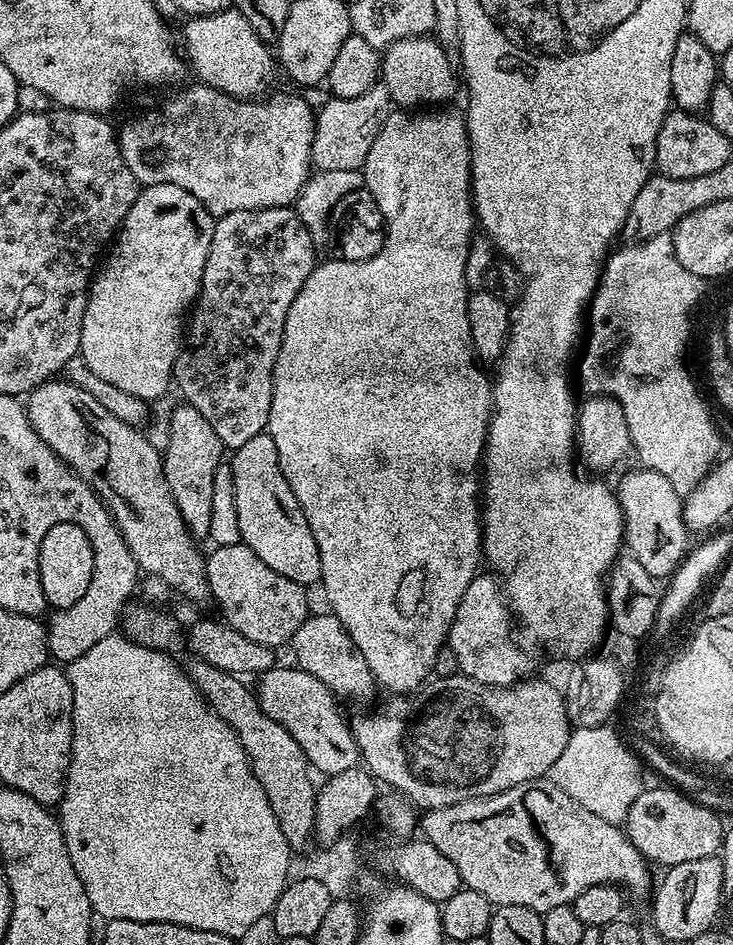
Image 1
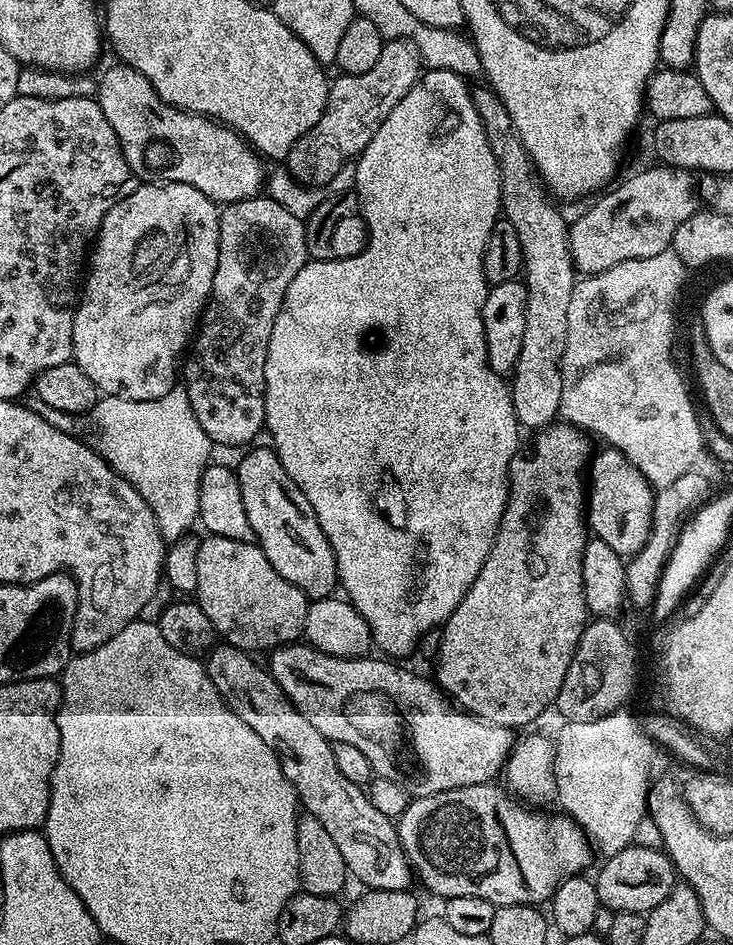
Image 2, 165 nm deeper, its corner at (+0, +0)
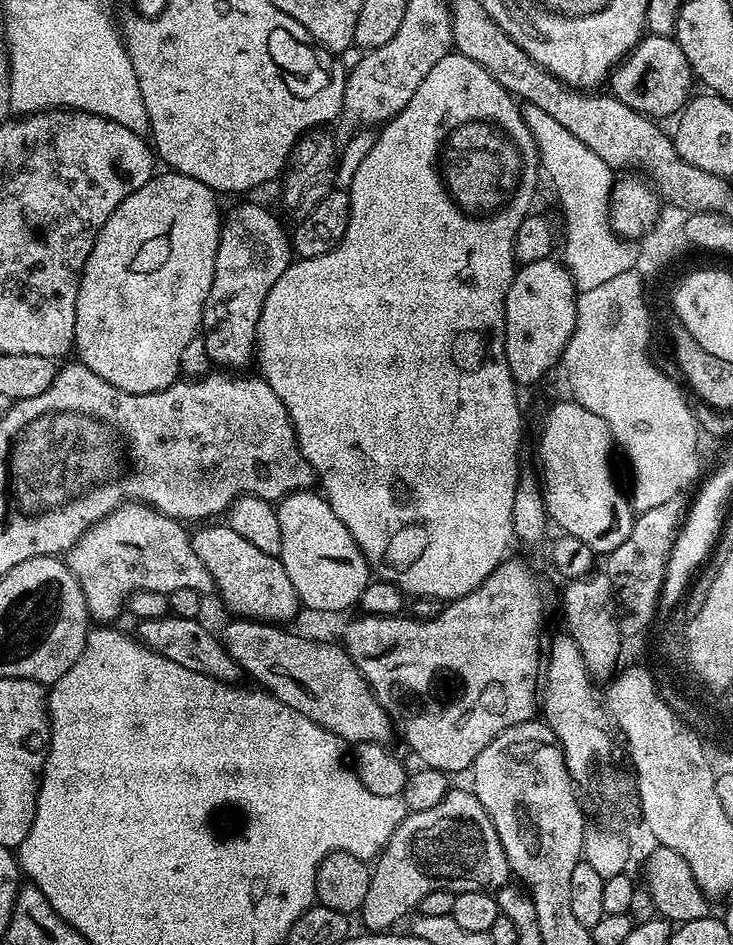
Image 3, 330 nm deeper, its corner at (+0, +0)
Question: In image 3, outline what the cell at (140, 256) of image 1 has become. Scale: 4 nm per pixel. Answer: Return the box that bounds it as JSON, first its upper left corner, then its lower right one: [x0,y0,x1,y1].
[74,170,222,394]

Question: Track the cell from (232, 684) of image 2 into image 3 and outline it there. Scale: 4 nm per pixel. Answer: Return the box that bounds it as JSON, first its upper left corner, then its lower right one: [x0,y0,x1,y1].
[134,614,242,681]

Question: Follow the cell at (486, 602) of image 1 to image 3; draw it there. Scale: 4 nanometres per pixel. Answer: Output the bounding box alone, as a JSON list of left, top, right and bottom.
[342,558,544,774]

